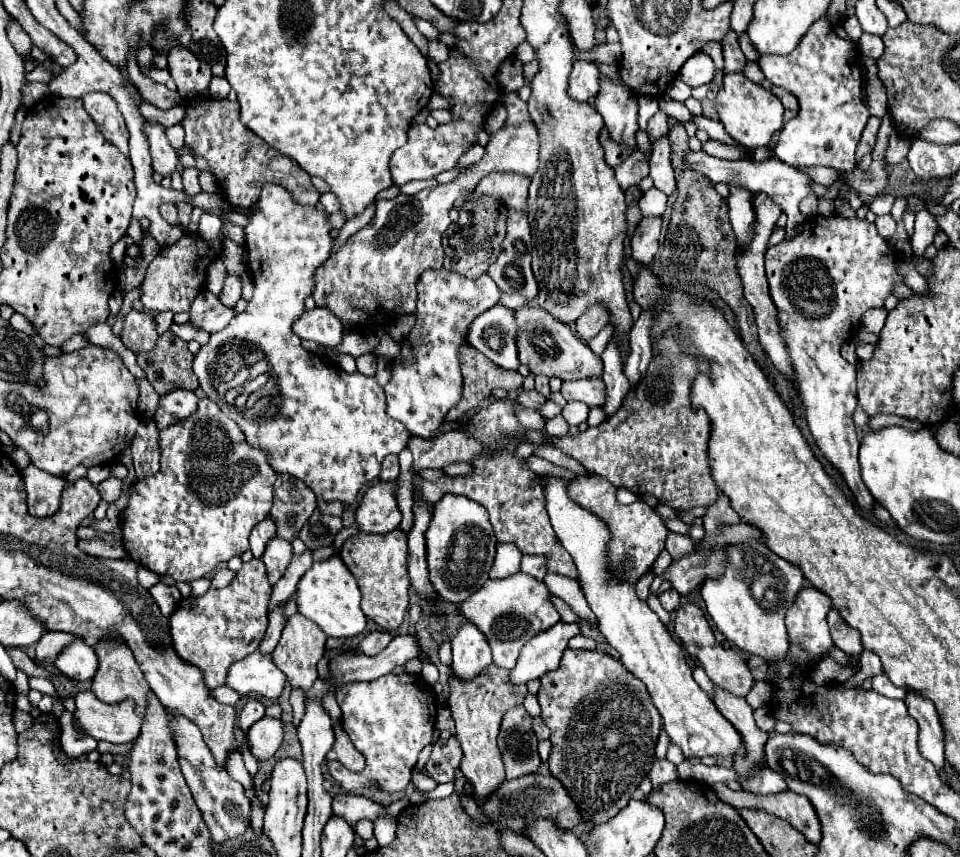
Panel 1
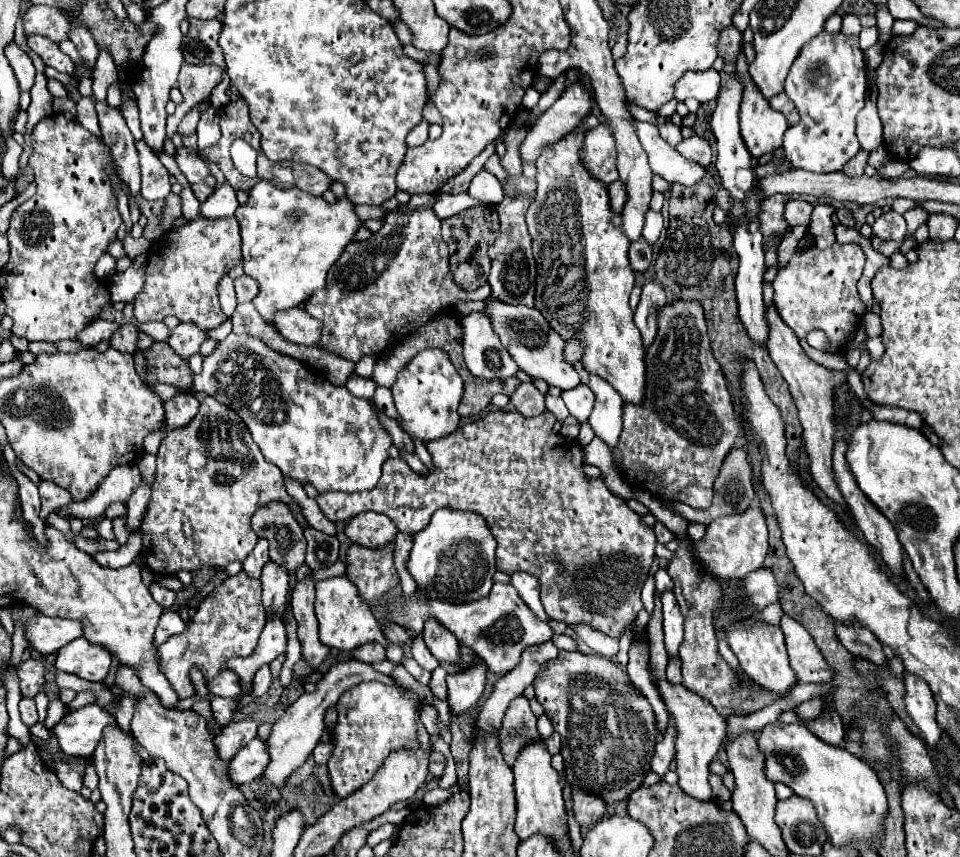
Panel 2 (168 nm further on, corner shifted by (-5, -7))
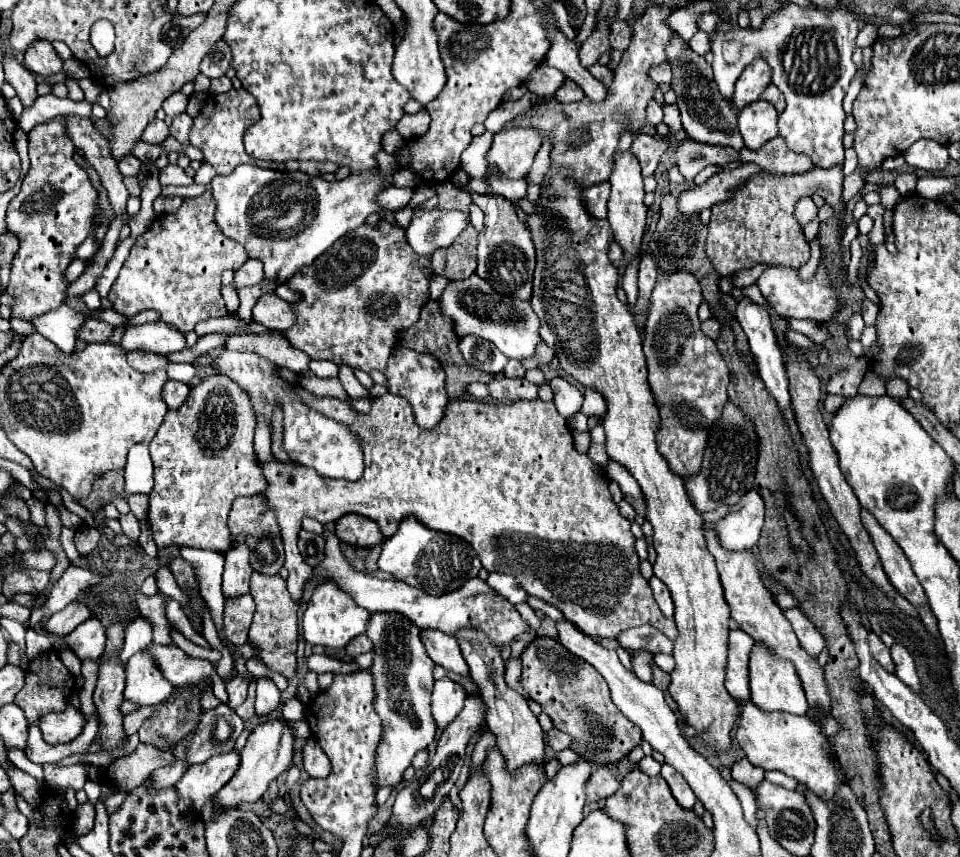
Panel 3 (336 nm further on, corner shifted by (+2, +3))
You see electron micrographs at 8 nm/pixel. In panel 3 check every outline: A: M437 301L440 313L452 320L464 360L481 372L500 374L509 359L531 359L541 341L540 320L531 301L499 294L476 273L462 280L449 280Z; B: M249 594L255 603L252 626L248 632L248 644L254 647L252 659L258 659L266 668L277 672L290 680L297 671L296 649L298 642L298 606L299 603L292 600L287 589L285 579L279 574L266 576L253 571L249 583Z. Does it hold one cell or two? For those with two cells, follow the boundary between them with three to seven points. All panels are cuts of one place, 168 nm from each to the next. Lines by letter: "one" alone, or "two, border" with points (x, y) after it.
A: two, border (459, 339), (469, 334), (487, 339), (509, 358)
B: one

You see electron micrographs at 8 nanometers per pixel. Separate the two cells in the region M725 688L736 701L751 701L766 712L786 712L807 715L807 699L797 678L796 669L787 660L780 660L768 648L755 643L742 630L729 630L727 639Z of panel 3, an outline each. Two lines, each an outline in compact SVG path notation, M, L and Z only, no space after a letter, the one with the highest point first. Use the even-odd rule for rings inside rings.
M729 630L725 688L736 701L750 701L749 660L755 641L742 630Z
M754 643L749 660L749 688L750 701L766 712L786 712L794 715L807 715L807 699L797 678L796 669L787 660L780 660L768 648L759 643Z

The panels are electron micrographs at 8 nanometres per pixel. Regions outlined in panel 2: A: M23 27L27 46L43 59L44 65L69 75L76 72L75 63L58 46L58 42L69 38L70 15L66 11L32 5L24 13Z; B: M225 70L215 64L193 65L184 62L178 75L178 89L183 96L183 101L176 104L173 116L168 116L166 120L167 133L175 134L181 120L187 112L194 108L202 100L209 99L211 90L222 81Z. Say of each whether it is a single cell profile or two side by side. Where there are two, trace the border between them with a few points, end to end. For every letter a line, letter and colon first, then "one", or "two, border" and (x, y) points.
A: two, border (27, 35), (37, 33), (57, 43)
B: one

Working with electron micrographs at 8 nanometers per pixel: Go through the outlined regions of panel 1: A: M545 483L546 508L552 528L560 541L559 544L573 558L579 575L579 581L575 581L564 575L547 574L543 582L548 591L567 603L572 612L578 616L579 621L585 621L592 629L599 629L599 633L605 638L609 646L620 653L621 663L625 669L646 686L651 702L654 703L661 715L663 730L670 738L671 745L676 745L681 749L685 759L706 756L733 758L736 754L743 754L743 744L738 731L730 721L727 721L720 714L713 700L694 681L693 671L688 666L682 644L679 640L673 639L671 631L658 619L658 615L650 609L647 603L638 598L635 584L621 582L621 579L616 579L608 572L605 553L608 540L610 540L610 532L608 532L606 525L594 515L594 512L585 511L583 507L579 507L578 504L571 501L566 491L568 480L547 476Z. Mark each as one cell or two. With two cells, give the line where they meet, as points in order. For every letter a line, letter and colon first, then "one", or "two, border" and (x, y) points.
A: two, border (579, 581), (580, 590), (589, 608), (595, 615), (599, 628)

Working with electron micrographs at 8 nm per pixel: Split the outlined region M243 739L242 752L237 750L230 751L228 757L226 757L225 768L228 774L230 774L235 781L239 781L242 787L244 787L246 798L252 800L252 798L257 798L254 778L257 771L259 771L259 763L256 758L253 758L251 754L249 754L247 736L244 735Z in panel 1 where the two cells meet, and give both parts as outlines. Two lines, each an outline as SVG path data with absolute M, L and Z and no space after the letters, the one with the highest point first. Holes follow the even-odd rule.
M244 735L243 739L244 741L243 747L241 749L241 755L243 757L246 770L248 770L248 773L250 773L251 777L255 778L257 771L259 771L259 763L256 758L253 758L251 754L249 754L249 743L247 743L247 736Z
M232 750L229 752L228 757L226 757L225 768L228 774L244 787L245 796L248 800L257 798L254 778L246 770L240 751Z

